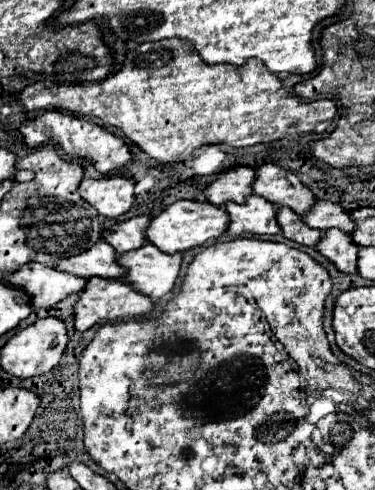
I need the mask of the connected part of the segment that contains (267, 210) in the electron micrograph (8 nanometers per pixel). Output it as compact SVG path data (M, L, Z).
M250 196L246 204L226 204L224 210L230 214L228 234L238 236L242 232L250 234L280 234L280 224L276 220L276 206L260 196Z

